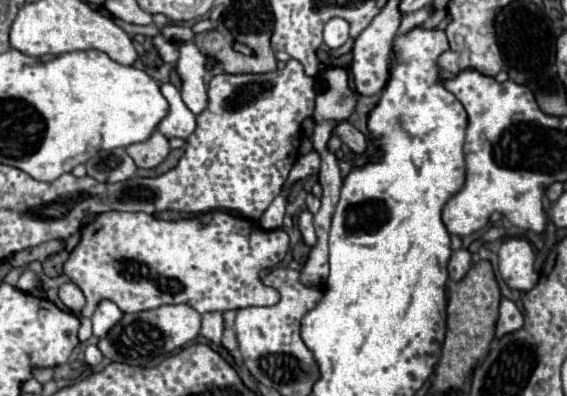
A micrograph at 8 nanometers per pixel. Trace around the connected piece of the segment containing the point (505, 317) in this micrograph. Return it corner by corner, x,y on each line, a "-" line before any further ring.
502,299
500,319
498,319
498,325
496,325
496,339
504,337
504,333
514,333
516,329
520,329
520,325
524,325
524,317
522,317
520,309
512,301

